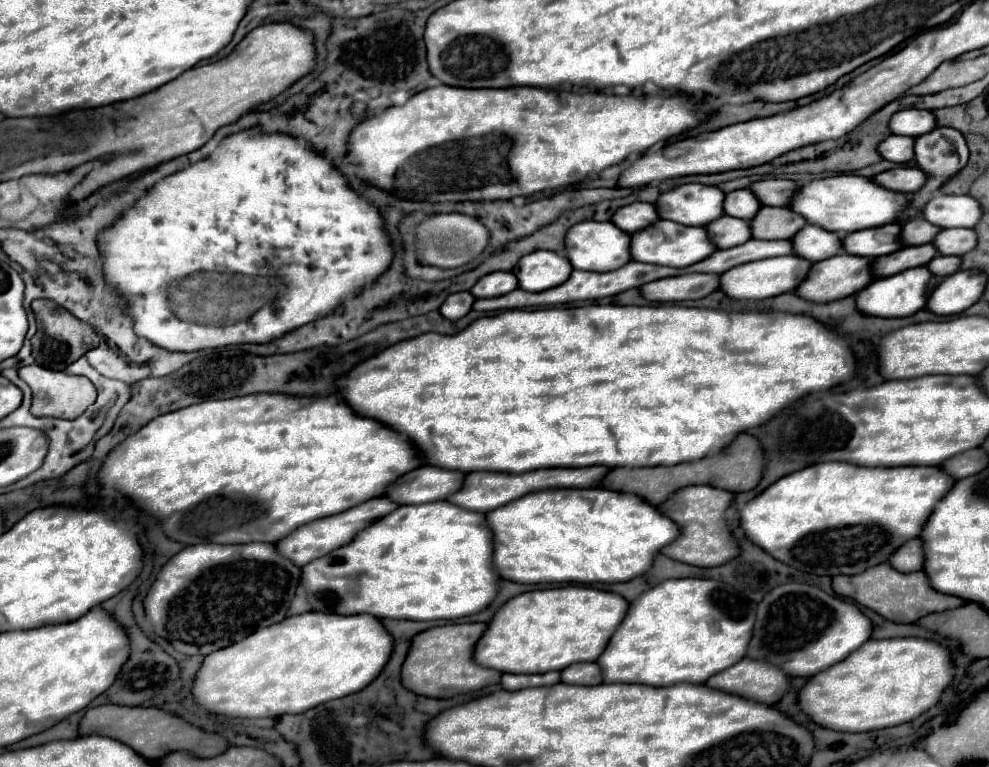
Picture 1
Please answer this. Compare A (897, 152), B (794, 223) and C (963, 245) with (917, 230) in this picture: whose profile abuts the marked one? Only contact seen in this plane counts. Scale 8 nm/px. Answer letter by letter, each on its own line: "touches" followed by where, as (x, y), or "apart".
A: apart
B: apart
C: touches (936, 234)

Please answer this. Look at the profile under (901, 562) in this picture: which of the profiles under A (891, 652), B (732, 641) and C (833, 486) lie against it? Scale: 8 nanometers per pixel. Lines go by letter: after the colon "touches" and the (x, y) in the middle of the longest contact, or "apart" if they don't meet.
A: apart
B: apart
C: touches (900, 546)

